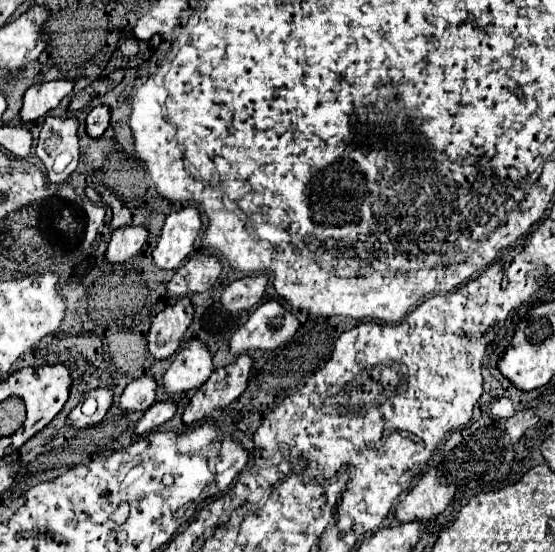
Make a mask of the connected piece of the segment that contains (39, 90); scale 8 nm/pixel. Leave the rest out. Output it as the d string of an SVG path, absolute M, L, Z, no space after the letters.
M53 80L53 82L41 82L31 86L25 92L23 108L21 108L21 120L23 122L33 122L53 108L73 90L73 80Z

